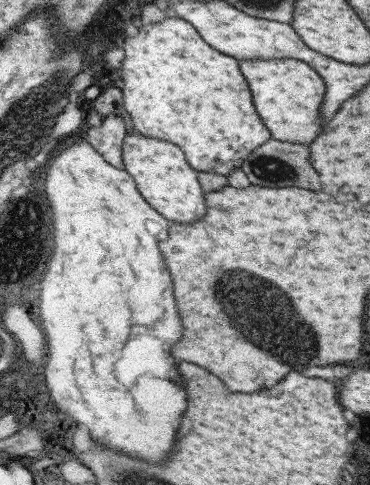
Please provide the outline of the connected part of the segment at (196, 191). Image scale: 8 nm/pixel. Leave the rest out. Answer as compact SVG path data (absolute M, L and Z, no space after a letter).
M126 133L123 141L124 169L134 178L143 198L169 222L197 222L206 211L203 189L197 171L189 166L184 152L172 142L141 133Z

